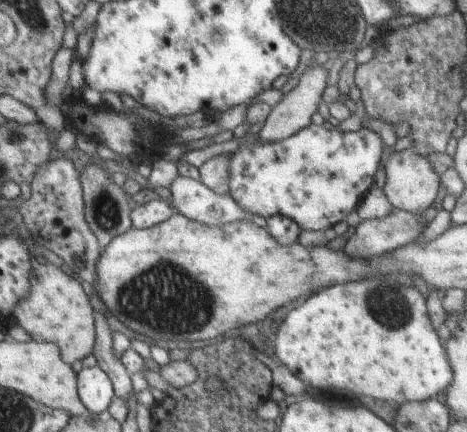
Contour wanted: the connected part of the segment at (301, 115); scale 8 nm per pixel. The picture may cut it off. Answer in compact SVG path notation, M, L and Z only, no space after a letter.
M314 64L307 68L298 84L283 99L273 107L265 120L264 126L258 133L259 139L256 143L274 142L274 140L284 140L312 122L312 116L317 112L320 101L323 100L325 88L328 86L328 72L319 64Z

